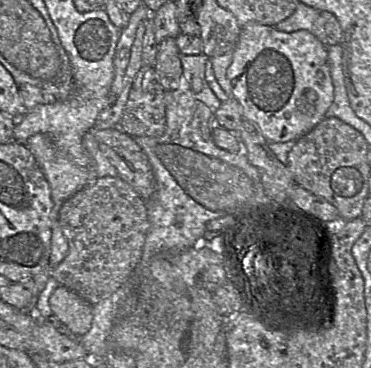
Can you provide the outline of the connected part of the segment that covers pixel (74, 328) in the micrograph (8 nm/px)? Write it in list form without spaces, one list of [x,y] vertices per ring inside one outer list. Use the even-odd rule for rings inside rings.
[[[59,286],[52,293],[49,304],[57,317],[75,336],[89,331],[93,321],[93,305],[74,291]]]

